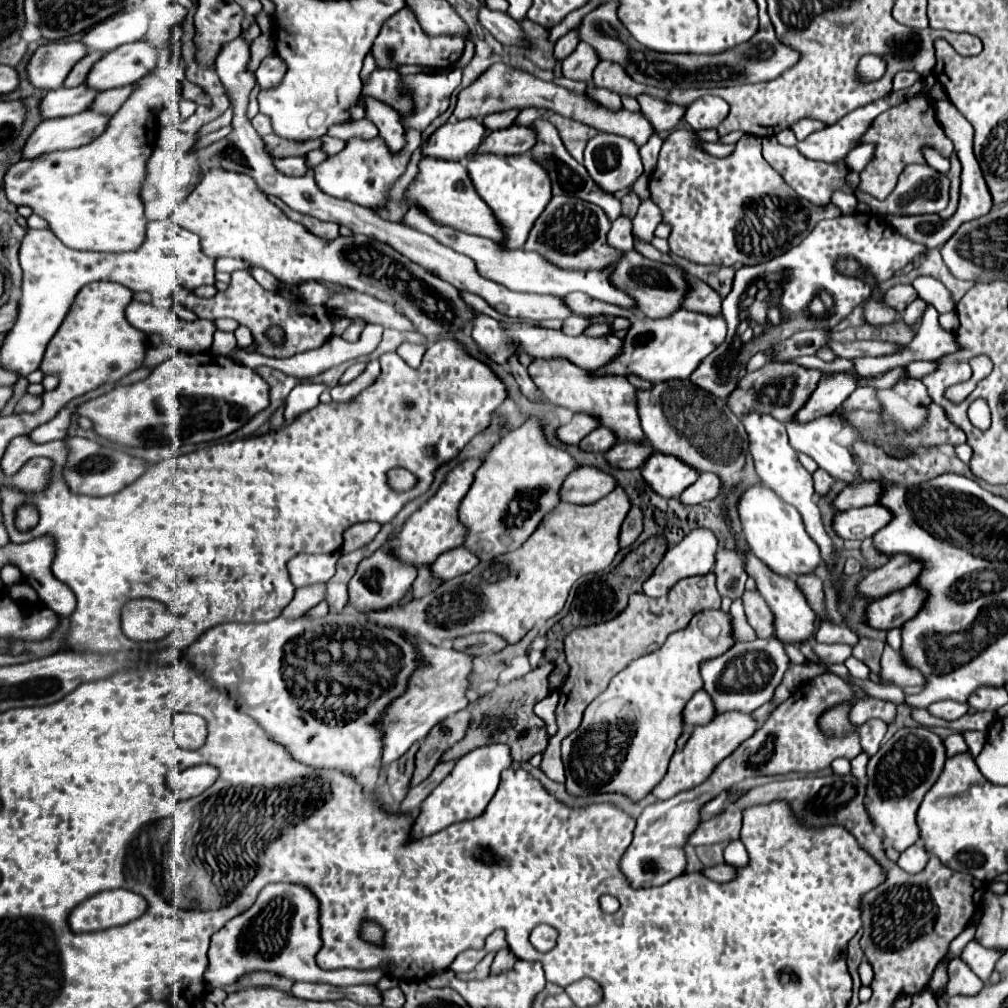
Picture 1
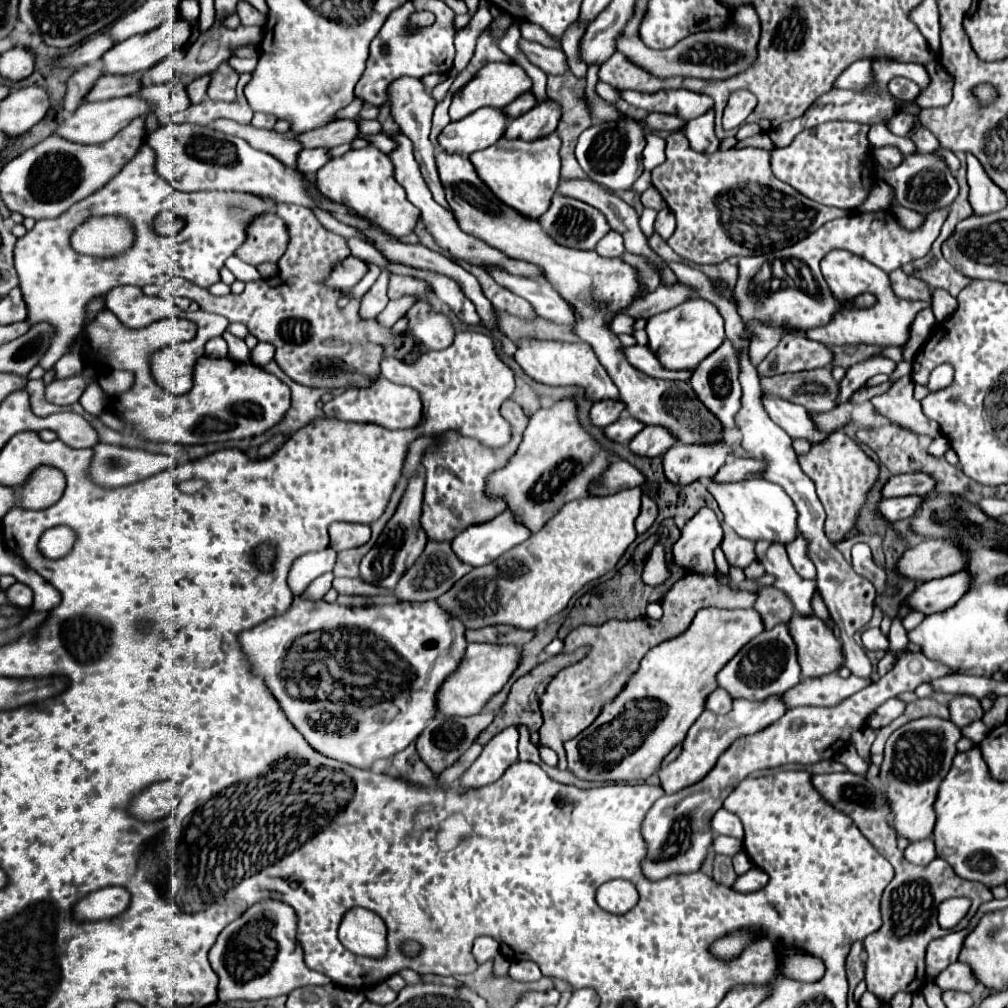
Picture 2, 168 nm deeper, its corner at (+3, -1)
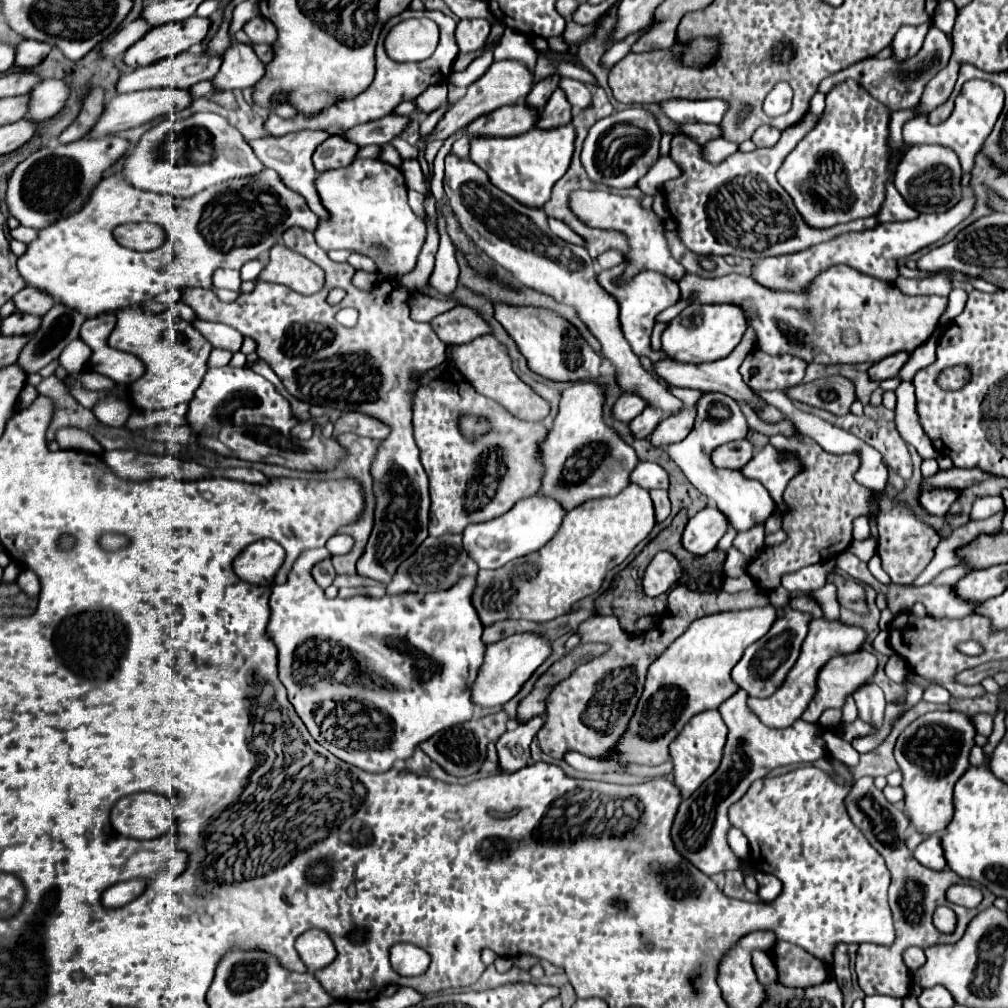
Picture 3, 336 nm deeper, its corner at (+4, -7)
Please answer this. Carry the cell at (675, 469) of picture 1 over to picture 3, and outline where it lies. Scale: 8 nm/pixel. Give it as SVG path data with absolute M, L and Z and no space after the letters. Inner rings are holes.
M747 438L729 442L713 452L713 464L721 466L721 468L741 470L753 458L753 450L755 450L755 446Z

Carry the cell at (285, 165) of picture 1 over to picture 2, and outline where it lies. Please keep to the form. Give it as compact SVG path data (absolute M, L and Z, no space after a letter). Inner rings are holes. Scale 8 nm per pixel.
M314 148L314 150L302 150L298 154L298 170L300 172L310 172L316 174L318 168L322 168L328 162L326 148Z

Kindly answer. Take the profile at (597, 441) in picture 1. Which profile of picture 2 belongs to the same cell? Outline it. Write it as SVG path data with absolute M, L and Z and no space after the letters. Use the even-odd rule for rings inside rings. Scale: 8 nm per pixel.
M624 412L614 424L604 428L604 436L612 442L630 442L642 428L642 422L634 420L630 414Z

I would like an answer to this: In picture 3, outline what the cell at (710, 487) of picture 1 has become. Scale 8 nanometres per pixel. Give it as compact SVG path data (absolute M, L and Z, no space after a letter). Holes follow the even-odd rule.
M767 444L761 452L753 456L753 460L741 470L747 478L759 480L771 494L771 498L783 506L781 494L787 482L803 470L797 454L781 454L777 448Z

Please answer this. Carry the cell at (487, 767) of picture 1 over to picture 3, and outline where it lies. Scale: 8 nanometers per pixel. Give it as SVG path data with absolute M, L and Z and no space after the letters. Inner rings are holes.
M545 716L531 718L529 722L521 722L513 728L509 728L497 742L499 752L499 766L505 772L515 772L529 764L531 760L531 740L541 730L541 724L545 724Z

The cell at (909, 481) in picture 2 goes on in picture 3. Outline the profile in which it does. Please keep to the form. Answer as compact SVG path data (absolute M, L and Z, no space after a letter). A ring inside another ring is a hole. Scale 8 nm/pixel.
M951 468L947 472L937 472L935 476L923 480L923 484L927 484L929 488L957 488L957 490L965 490L973 484L979 484L983 480L991 478L991 474L985 476L983 470L961 470L961 468Z

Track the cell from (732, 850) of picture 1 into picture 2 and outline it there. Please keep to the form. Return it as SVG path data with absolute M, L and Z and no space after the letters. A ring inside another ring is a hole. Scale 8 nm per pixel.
M740 850L740 852L732 858L732 862L734 862L736 874L744 874L744 872L748 872L748 870L752 868L752 862L750 862L750 858L748 858L748 854L746 854L744 850Z

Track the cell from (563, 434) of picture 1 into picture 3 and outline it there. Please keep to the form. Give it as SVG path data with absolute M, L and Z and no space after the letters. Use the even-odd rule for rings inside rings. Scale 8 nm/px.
M623 394L617 400L613 412L615 412L617 420L631 422L637 414L641 414L641 410L645 410L645 406L647 406L647 402L641 396L637 396L637 394Z

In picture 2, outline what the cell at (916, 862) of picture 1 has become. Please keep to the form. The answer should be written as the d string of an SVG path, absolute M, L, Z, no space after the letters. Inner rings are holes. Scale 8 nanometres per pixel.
M932 838L912 842L912 844L904 850L904 858L906 858L908 862L912 862L912 864L918 864L918 866L926 866L926 864L930 864L930 862L936 858Z

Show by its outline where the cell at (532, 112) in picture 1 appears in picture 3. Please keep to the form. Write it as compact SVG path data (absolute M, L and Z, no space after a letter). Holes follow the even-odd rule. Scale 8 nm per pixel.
M507 28L501 42L497 44L497 48L493 50L493 58L495 60L519 60L523 64L527 64L527 68L535 68L535 60L537 54L529 44L529 38L525 34L515 32L513 28Z

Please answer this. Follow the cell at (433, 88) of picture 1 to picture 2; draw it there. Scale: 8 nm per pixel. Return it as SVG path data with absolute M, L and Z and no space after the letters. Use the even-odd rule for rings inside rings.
M448 78L448 80L440 82L438 86L434 86L434 88L430 90L430 96L434 96L436 102L442 102L442 100L446 98L446 92L448 92L448 88L452 86L452 82L454 82L454 78Z

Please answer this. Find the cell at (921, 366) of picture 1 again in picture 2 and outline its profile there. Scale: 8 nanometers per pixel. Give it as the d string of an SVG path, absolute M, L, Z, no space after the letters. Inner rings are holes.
M872 356L872 358L864 360L864 362L858 362L858 364L850 366L846 370L846 376L838 384L840 386L840 394L838 394L838 404L836 406L848 402L850 396L854 392L858 392L866 384L868 378L872 378L876 374L888 374L890 376L894 370L896 370L896 362L886 360L882 356Z

